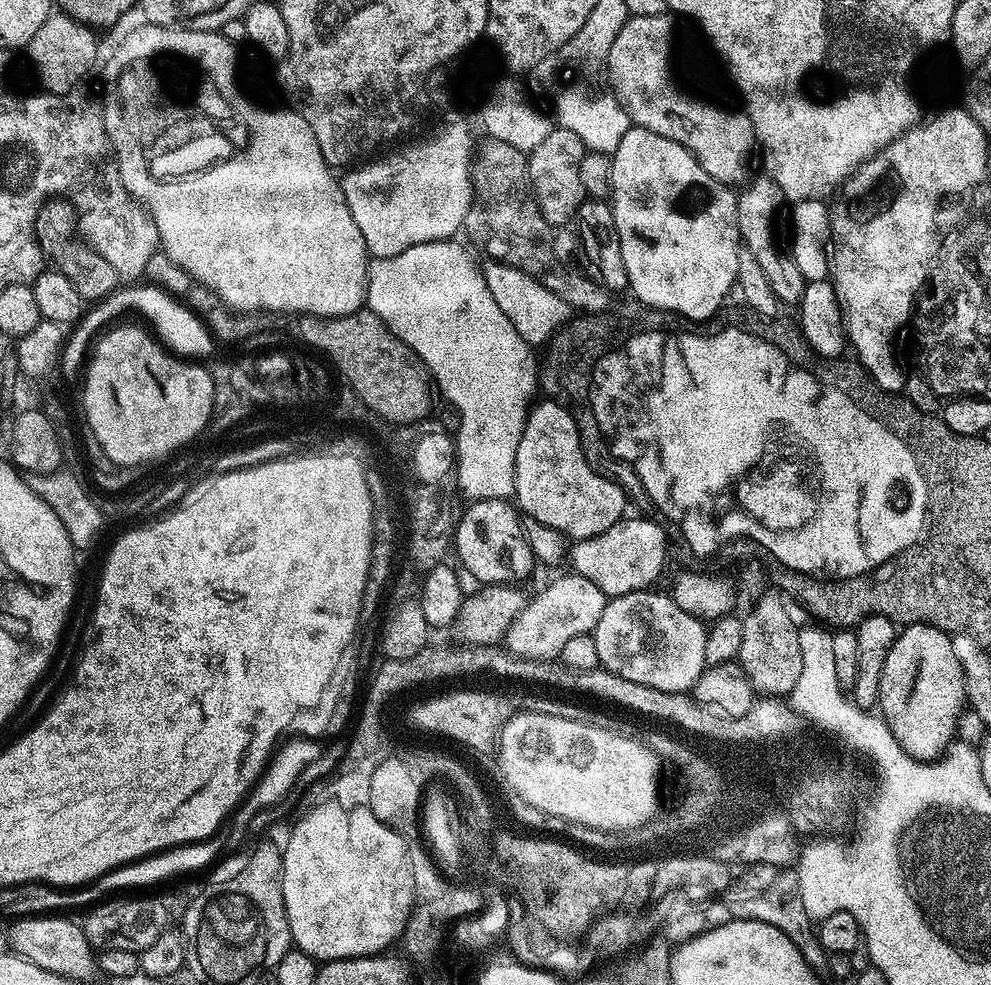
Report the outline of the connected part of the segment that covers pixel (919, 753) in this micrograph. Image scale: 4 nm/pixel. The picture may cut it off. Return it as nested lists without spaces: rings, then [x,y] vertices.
[[[929,624],[901,627],[894,646],[890,646],[890,654],[886,654],[886,666],[882,666],[878,712],[902,750],[916,760],[931,762],[940,759],[957,739],[960,714],[965,708],[964,672],[954,654],[952,636]]]

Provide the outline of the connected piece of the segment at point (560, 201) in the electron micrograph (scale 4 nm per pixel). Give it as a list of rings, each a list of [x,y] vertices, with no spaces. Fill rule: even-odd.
[[[556,126],[540,145],[534,146],[532,152],[527,153],[528,183],[531,195],[544,215],[544,220],[550,226],[556,224],[568,224],[577,219],[580,205],[586,199],[586,193],[582,186],[582,162],[586,155],[586,149],[582,138],[574,134],[574,130]]]

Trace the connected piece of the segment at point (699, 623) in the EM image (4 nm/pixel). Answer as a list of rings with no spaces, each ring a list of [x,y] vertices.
[[[657,590],[631,592],[625,596],[613,596],[602,610],[602,618],[598,618],[595,630],[596,645],[600,667],[618,674],[622,678],[630,678],[630,682],[640,682],[642,686],[654,686],[654,690],[667,692],[693,691],[694,682],[705,670],[704,633],[706,624],[701,617],[686,614],[682,606],[673,602],[671,595],[664,596]]]

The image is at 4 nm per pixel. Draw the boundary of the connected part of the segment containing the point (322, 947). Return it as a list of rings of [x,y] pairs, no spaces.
[[[335,808],[311,812],[307,820],[298,820],[292,824],[292,833],[288,836],[288,845],[285,843],[282,848],[284,857],[284,873],[282,874],[282,898],[286,902],[286,914],[290,922],[290,934],[292,943],[299,951],[305,952],[307,956],[313,956],[318,962],[330,960],[349,960],[359,956],[374,956],[383,953],[392,943],[399,941],[406,931],[407,920],[411,916],[410,906],[416,904],[413,895],[412,877],[416,874],[410,870],[410,852],[394,843],[395,833],[387,824],[376,825],[371,818],[366,818],[364,812],[339,812]]]

